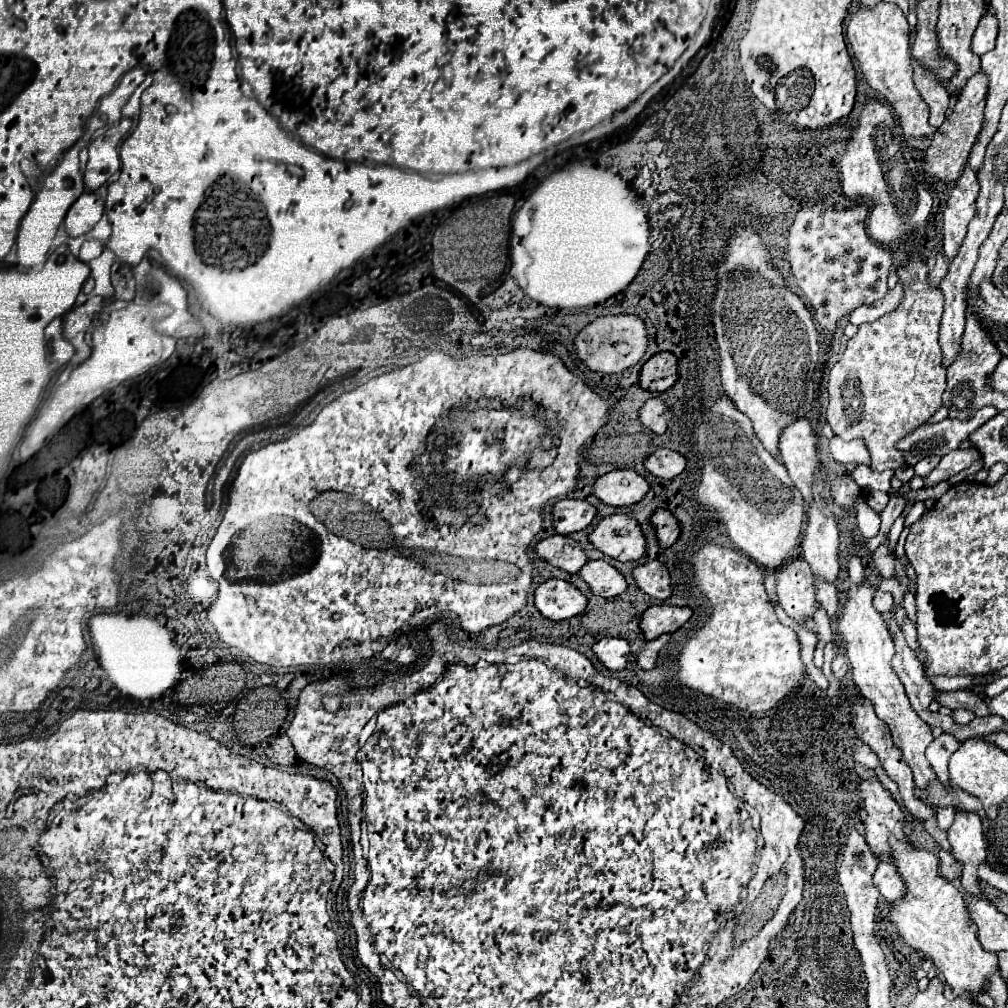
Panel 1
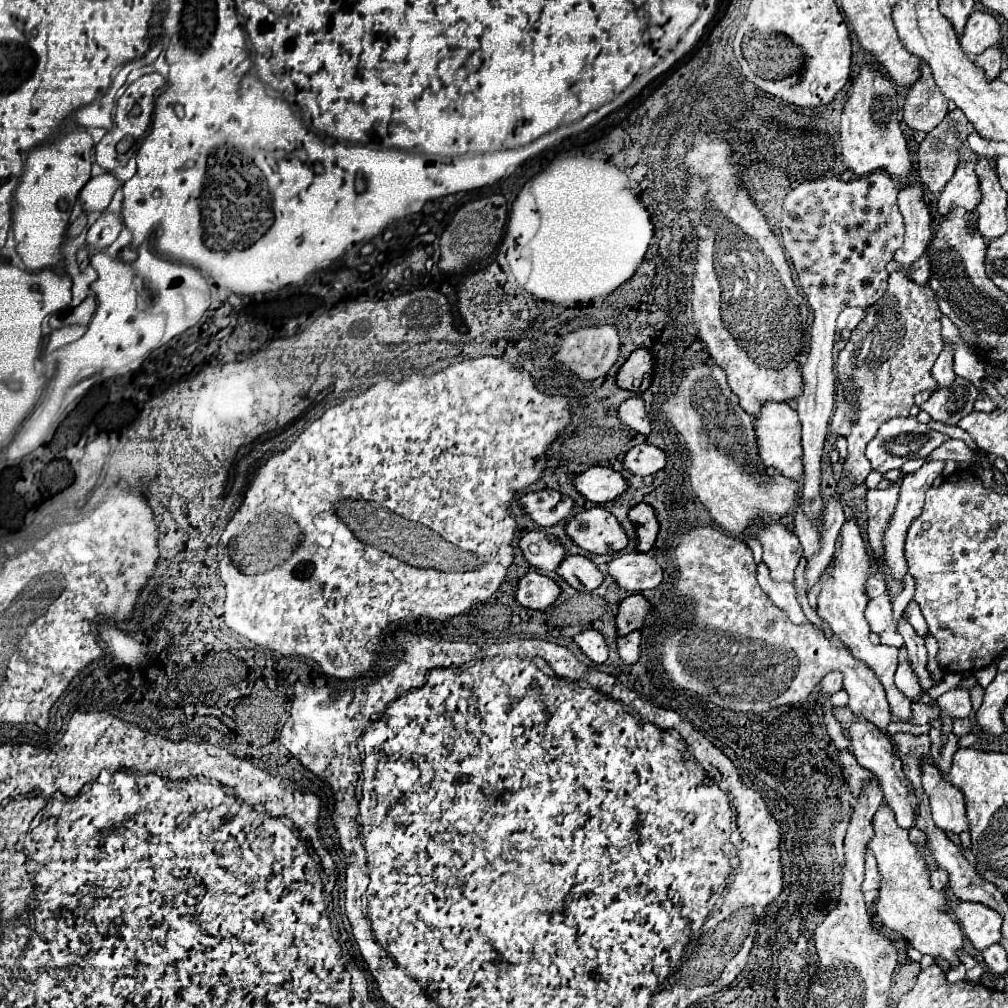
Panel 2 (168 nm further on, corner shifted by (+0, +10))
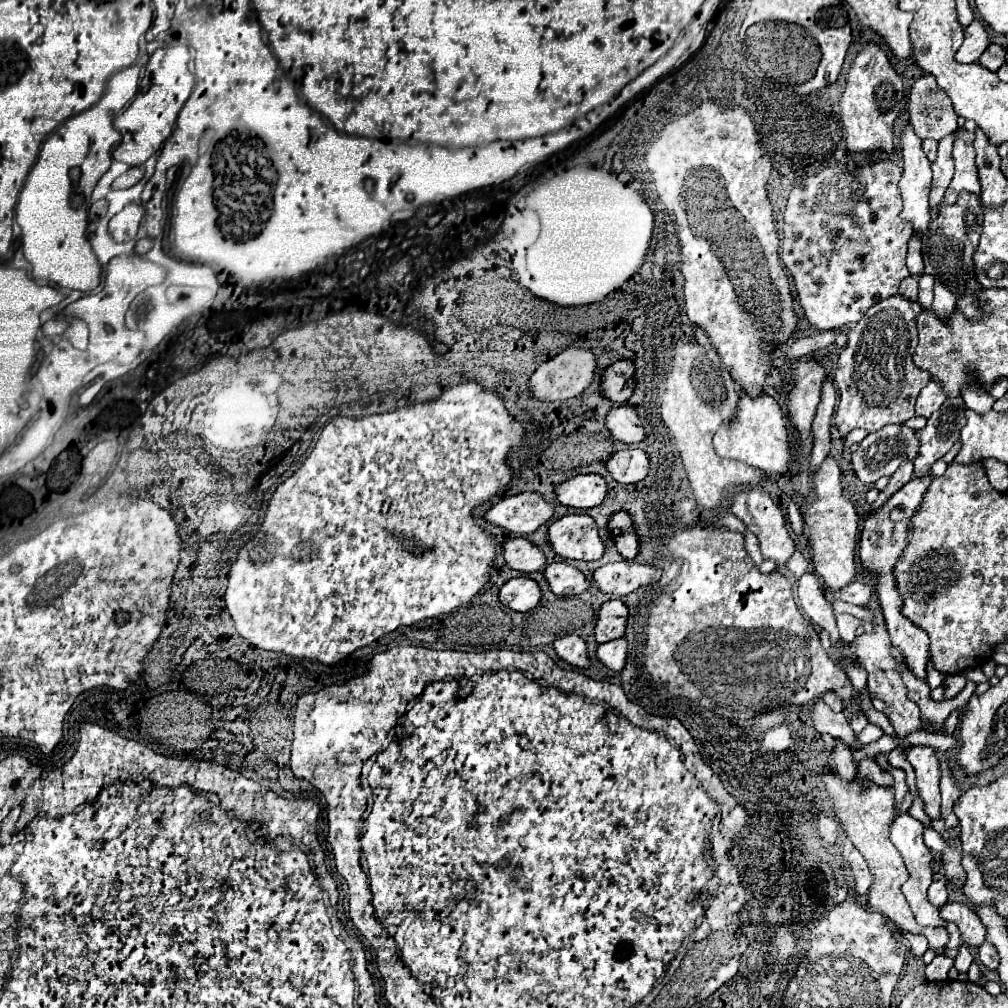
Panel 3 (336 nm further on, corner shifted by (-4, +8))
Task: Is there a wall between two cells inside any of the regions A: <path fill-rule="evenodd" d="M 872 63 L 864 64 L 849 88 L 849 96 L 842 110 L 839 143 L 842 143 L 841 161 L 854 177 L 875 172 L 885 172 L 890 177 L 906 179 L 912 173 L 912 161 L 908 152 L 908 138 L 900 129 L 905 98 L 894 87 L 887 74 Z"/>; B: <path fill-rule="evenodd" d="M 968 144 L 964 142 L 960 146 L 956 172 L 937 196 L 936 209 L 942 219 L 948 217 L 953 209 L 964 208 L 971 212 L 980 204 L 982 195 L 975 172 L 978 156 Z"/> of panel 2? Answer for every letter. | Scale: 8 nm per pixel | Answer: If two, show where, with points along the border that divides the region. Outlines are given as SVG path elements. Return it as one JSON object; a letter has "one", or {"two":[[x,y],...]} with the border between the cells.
{"A":"one","B":"one"}

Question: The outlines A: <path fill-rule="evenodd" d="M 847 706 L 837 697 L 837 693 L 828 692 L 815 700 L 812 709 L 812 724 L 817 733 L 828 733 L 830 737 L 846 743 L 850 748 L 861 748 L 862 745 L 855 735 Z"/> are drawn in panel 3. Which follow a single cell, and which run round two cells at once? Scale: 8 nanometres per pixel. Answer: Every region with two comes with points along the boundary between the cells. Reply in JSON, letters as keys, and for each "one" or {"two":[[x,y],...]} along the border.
{"A":{"two":[[821,697],[834,711],[846,711]]}}

